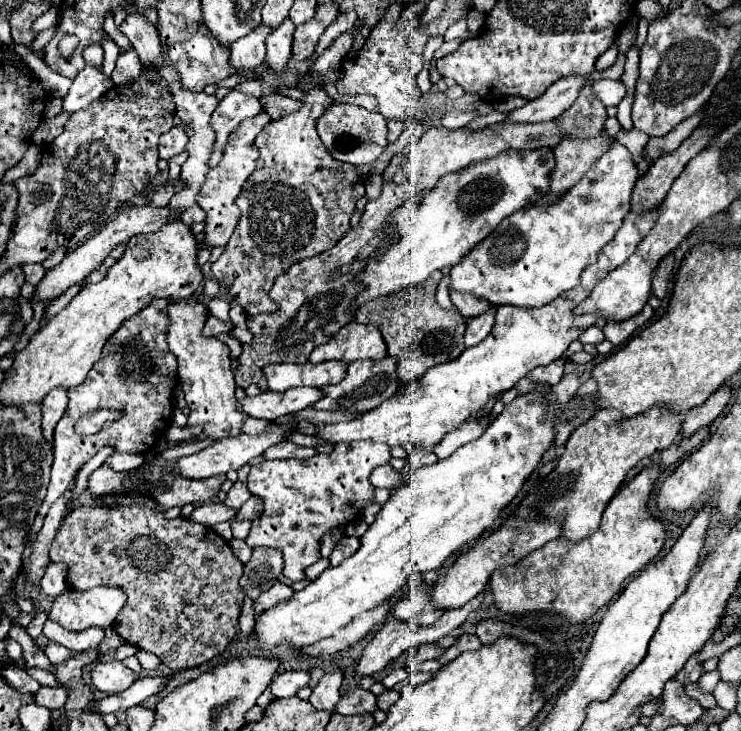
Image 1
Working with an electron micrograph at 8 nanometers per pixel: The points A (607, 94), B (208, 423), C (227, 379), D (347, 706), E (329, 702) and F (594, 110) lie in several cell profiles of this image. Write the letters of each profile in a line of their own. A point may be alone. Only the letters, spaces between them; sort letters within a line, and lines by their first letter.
A
B C
D
E
F

